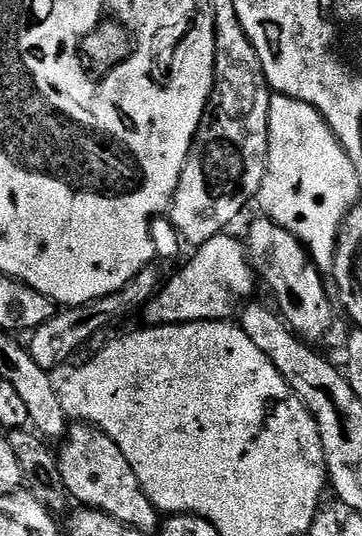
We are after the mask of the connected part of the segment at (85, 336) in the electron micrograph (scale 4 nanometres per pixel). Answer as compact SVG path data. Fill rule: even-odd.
M153 265L144 267L135 278L127 281L123 289L104 295L101 299L87 301L78 307L58 310L49 321L34 328L28 336L30 339L27 340L27 348L36 365L48 373L52 372L53 367L63 366L92 335L99 334L115 317L127 314L132 307L144 308L145 304L157 294L163 281L163 275L160 275L155 268Z

